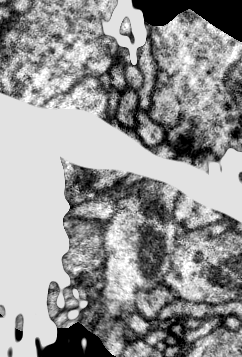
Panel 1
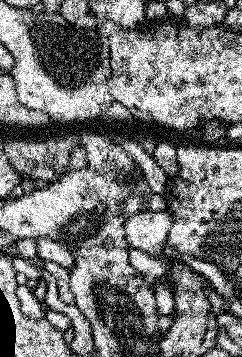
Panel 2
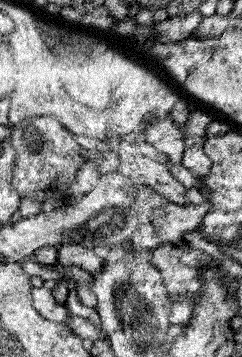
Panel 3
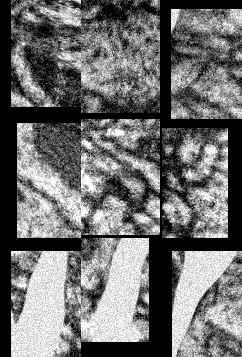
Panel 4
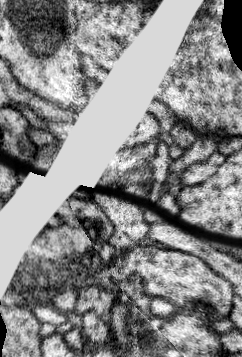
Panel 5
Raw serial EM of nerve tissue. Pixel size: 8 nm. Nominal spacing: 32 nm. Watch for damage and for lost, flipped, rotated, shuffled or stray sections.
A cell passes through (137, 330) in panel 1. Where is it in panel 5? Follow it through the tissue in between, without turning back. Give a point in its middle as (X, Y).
(67, 300)

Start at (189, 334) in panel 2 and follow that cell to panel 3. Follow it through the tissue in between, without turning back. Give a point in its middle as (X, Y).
(210, 341)

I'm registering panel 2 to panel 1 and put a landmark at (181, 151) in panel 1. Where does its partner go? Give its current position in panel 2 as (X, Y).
(162, 193)

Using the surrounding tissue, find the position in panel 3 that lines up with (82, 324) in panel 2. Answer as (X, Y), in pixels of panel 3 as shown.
(102, 331)

